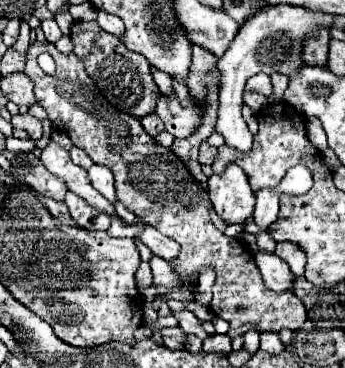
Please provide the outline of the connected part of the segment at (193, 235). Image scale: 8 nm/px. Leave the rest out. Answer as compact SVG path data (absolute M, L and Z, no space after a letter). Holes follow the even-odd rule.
M35 42L27 52L25 74L35 80L37 104L47 110L53 126L63 130L75 146L83 148L95 164L103 164L113 172L119 202L123 202L123 206L137 218L179 242L181 254L177 256L177 262L171 262L171 268L179 276L181 284L191 280L195 274L199 276L205 268L215 270L217 280L213 284L213 300L209 304L215 316L227 320L231 328L247 326L257 332L279 332L283 328L295 332L303 326L307 314L301 300L297 300L293 292L273 292L263 284L255 260L245 244L237 238L227 238L213 226L209 218L209 212L213 210L209 194L195 178L191 178L185 162L175 156L171 148L157 144L137 118L113 108L97 90L77 56L65 56L53 44ZM41 52L49 52L53 56L57 64L57 72L53 76L47 76L37 66L37 54ZM239 304L245 306L245 312L237 312Z

